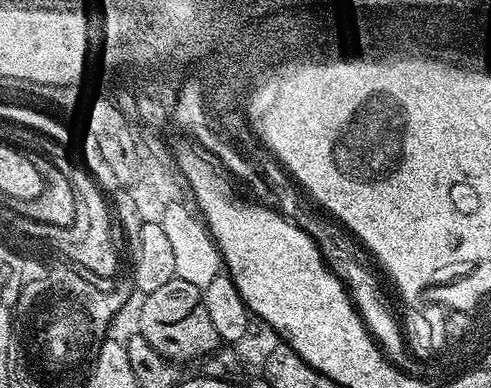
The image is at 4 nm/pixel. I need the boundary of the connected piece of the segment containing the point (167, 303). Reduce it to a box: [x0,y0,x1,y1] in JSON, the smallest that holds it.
[140,278,221,362]

